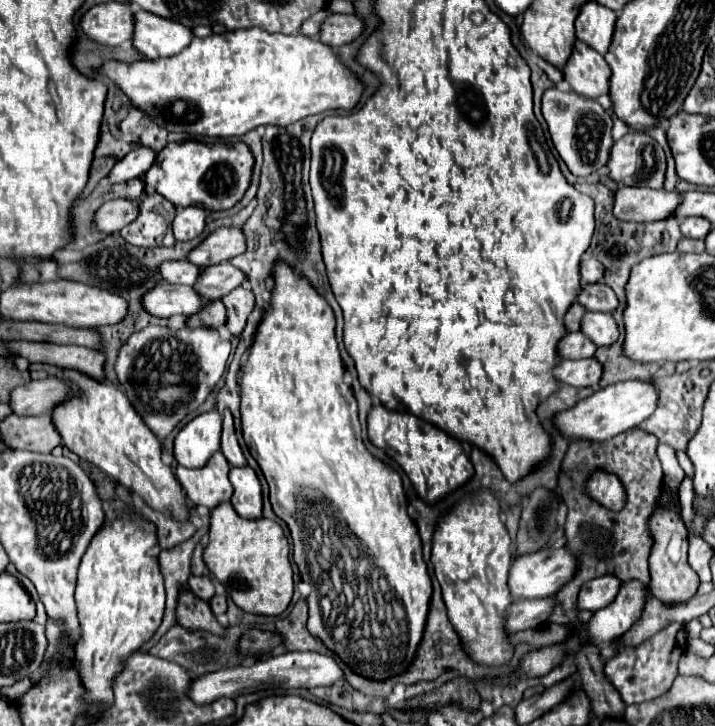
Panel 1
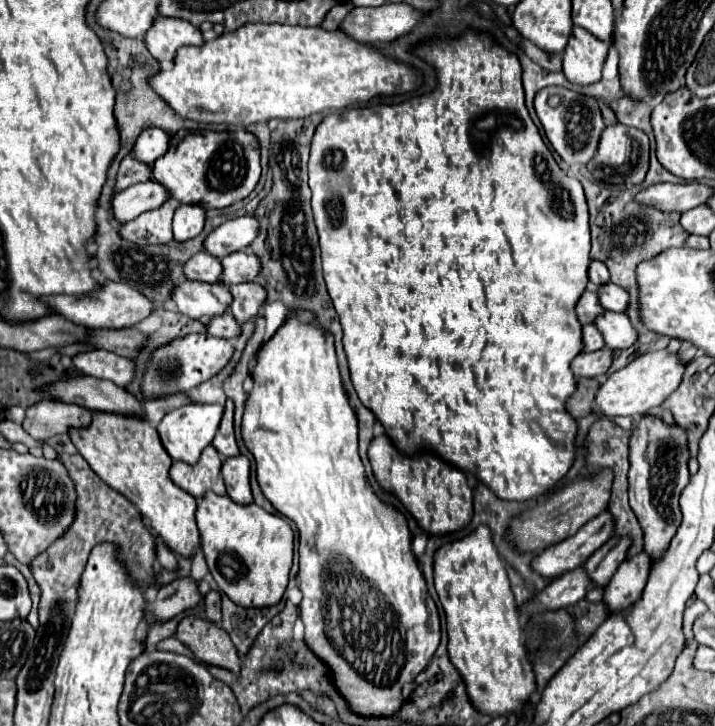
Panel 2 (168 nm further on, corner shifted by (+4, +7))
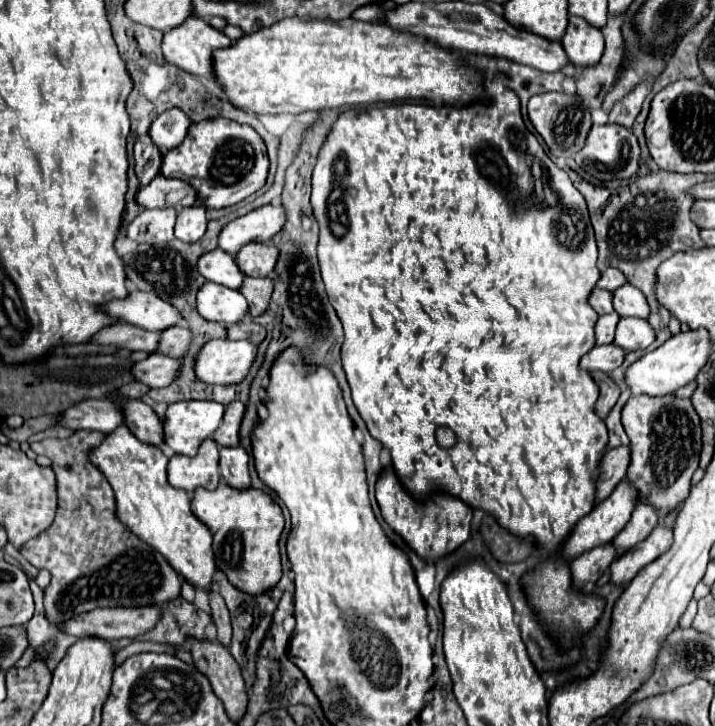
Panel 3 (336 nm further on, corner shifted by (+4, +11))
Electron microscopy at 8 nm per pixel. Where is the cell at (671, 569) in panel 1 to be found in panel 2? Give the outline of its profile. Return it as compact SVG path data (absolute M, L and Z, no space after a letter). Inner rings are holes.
M649 415L635 423L629 443L629 505L645 533L645 551L653 559L659 559L681 525L679 495L689 483L689 445L685 429L677 427L677 423L667 425L663 419Z

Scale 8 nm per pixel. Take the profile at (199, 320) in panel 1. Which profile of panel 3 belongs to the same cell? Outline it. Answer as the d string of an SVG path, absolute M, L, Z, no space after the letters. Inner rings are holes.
M241 321L241 323L227 327L227 339L233 339L233 341L247 339L253 345L257 345L259 341L265 339L265 329L253 321Z

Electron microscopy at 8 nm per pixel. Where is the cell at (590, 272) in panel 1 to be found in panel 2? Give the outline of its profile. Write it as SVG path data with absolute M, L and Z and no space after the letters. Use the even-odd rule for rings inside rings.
M591 261L591 265L589 265L589 279L591 279L591 283L597 285L597 287L609 283L611 277L609 277L609 271L607 271L605 263L601 263L601 261Z

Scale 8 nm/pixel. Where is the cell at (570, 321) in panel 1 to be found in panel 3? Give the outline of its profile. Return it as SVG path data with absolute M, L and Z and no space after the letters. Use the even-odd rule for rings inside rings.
M593 289L589 295L589 305L595 309L597 315L605 315L605 313L613 313L613 305L611 305L611 291L605 289Z

